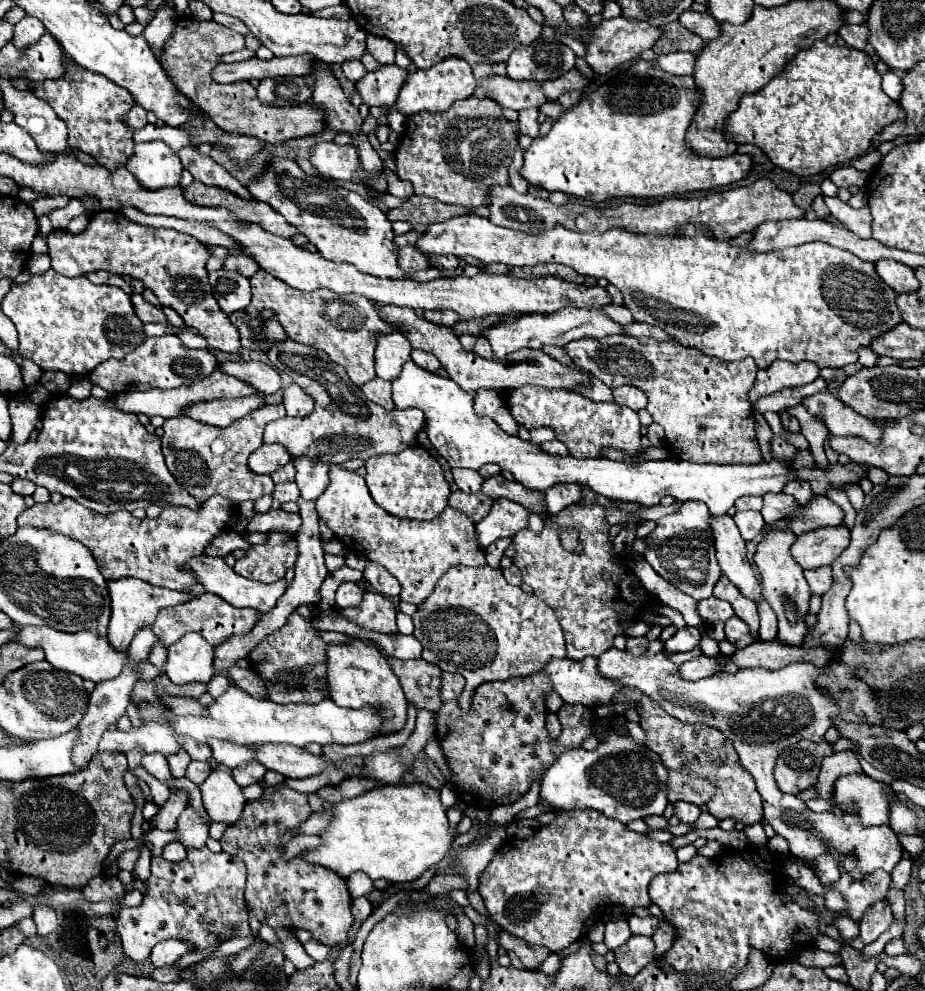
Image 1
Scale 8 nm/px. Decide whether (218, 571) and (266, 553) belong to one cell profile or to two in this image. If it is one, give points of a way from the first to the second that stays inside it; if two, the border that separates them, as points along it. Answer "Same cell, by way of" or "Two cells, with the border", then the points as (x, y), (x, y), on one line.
Two cells, with the border (232, 567), (239, 576), (244, 576), (249, 580), (256, 580), (263, 584), (272, 584), (285, 577)

